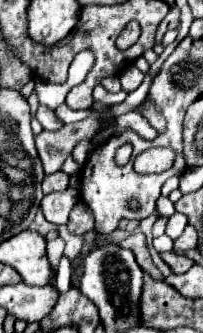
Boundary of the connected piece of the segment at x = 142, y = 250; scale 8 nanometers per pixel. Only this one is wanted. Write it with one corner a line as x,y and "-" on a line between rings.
138,232
138,234
130,234
124,242
120,242
120,246
122,246
122,248
130,248
130,250
134,252
134,256
136,256
136,260
138,260
138,264
140,264
142,270
150,272
154,278
164,278
164,276
160,274
160,270
152,264
150,256
148,256
146,236
144,236
142,232

